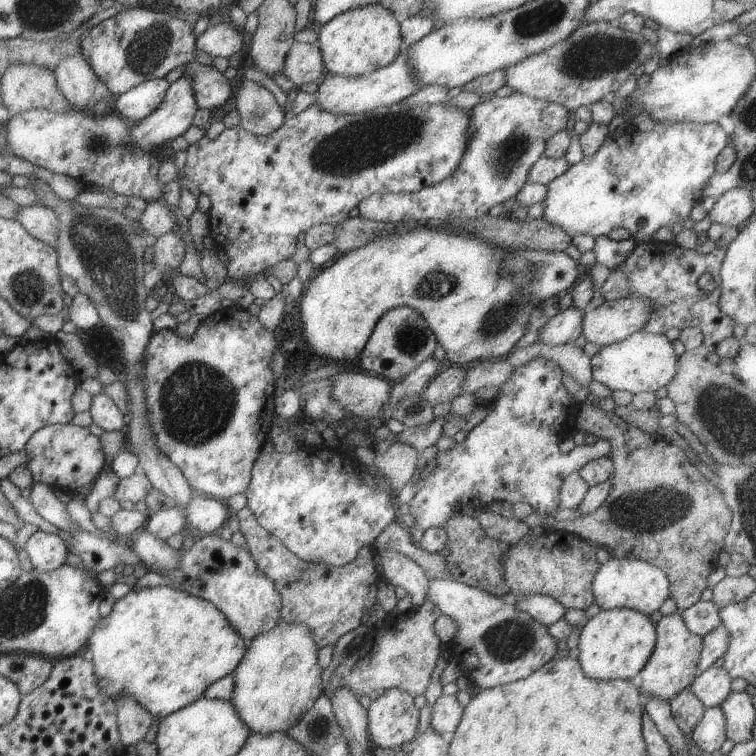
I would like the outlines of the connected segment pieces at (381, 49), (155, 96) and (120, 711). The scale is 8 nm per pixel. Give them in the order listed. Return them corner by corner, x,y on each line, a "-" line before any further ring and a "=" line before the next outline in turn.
368,4
332,18
328,24
317,27
318,43
327,73
332,75
364,76
377,68
384,68
396,60
405,47
399,18
385,4
=
166,77
144,81
122,93
114,103
113,111
129,123
140,122
160,106
169,86
=
120,696
115,702
122,742
126,747
142,742
156,719
132,696

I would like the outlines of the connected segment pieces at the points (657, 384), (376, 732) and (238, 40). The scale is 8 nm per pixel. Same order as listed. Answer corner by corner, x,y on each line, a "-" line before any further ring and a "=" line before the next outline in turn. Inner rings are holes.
639,329
620,342
601,349
591,358
593,378
610,390
628,390
631,394
654,393
666,386
676,374
678,356
673,342
666,335
652,334
=
388,689
371,702
367,711
374,747
394,749
404,742
414,742
418,734
420,711
409,692
=
219,23
209,26
196,41
196,50
213,57
229,58
244,48
244,32
239,26

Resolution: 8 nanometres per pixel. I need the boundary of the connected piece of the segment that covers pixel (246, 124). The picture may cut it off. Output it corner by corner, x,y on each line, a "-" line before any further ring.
244,80
233,93
242,128
255,135
272,134
284,124
286,111
260,82

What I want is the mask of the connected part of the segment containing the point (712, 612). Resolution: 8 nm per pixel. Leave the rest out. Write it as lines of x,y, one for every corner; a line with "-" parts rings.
698,600
696,604
681,611
680,618
684,620
686,628
698,636
706,636
712,630
716,630
722,619
716,604
712,601

